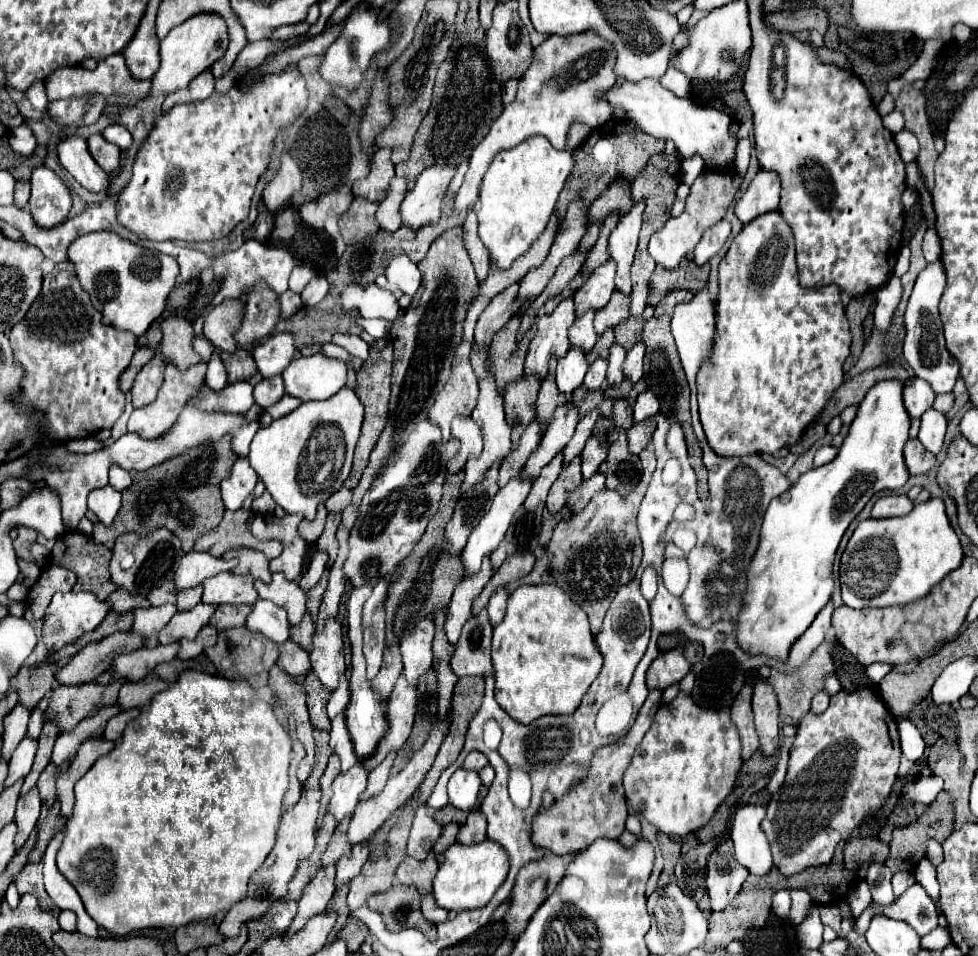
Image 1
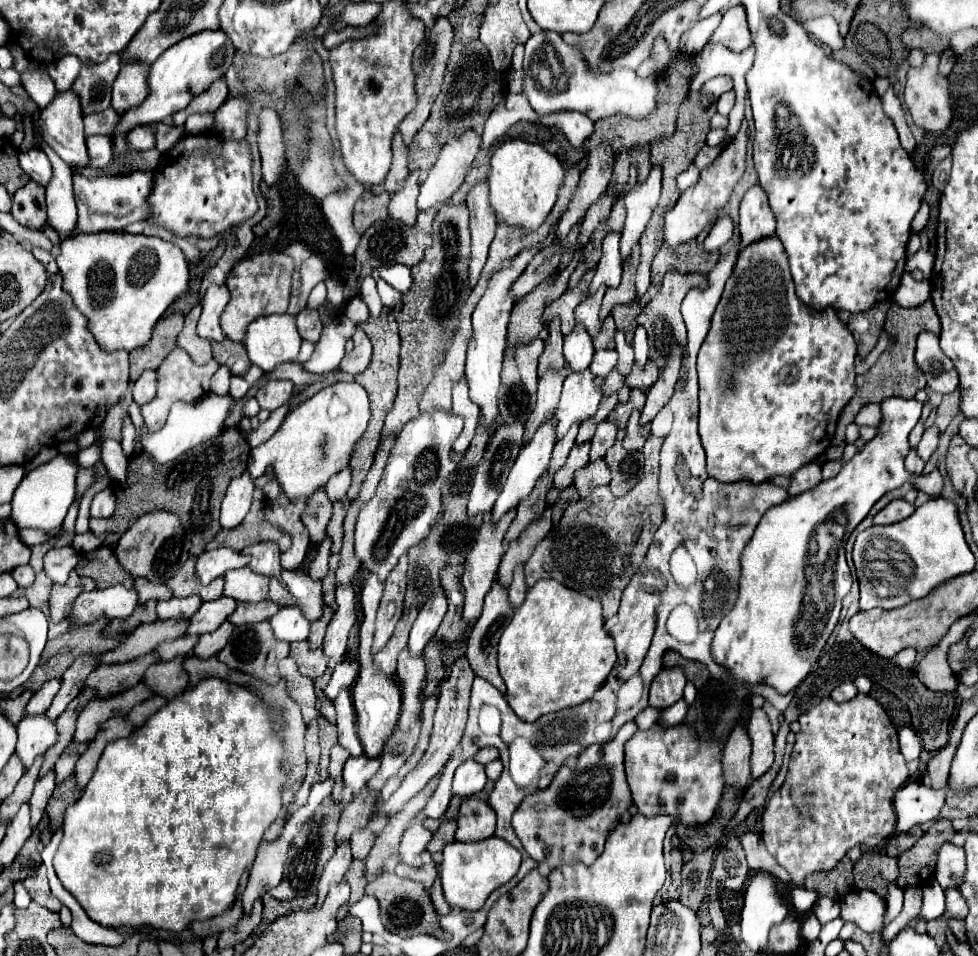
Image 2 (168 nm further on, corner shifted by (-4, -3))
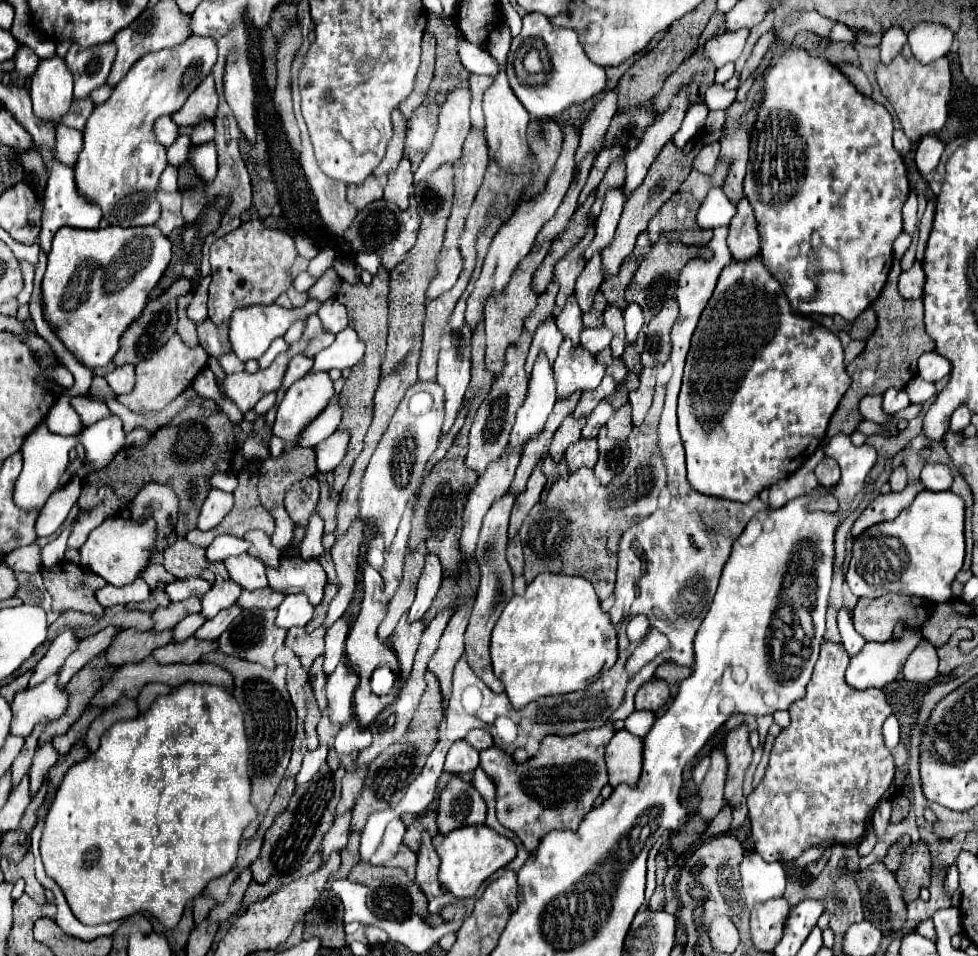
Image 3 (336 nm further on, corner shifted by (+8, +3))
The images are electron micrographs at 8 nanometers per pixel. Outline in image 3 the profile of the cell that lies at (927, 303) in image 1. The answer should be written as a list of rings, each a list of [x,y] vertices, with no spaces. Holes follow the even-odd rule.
[[[936,352],[922,354],[920,360],[918,360],[918,374],[926,382],[938,382],[944,376],[948,376],[950,370],[952,370],[952,364],[944,356],[940,356]]]

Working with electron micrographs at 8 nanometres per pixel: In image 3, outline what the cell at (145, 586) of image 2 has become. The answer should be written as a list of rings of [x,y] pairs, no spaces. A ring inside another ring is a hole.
[[[152,562],[150,566],[148,566],[148,570],[144,570],[144,574],[142,574],[142,578],[154,588],[158,582],[164,582],[164,584],[168,584],[168,582],[172,582],[172,580],[176,580],[170,572],[166,572],[166,568],[162,566],[162,564],[156,564],[156,562]]]

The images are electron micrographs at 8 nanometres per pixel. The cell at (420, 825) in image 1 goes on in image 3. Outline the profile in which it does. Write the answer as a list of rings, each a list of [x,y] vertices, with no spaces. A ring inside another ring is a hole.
[[[400,818],[392,820],[392,822],[386,826],[386,832],[384,832],[384,838],[382,838],[378,850],[376,850],[374,856],[370,858],[370,864],[384,864],[386,860],[390,860],[390,858],[398,852],[398,846],[402,844],[404,830],[406,830],[406,826],[402,824]]]

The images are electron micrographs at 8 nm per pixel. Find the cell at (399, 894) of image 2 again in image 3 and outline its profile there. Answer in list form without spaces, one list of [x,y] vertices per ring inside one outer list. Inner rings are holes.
[[[358,862],[348,878],[352,882],[360,882],[364,886],[368,886],[370,894],[368,894],[368,908],[378,914],[380,918],[386,920],[406,920],[412,914],[420,914],[424,920],[430,916],[428,914],[428,898],[426,894],[420,890],[420,886],[416,882],[412,882],[406,872],[402,868],[386,868],[386,866],[372,866],[368,862]]]

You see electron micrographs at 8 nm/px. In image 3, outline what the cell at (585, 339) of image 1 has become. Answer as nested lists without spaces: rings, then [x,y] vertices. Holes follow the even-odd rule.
[[[594,254],[586,268],[582,270],[578,282],[576,282],[576,298],[578,298],[578,304],[582,308],[582,312],[588,312],[588,308],[592,306],[594,302],[594,294],[598,292],[600,284],[604,280],[604,270],[602,270],[602,256],[600,254]]]

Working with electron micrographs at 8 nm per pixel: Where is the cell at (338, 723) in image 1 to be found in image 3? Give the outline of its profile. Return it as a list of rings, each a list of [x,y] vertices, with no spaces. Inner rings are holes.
[[[340,660],[336,670],[326,680],[328,716],[334,724],[344,726],[344,722],[348,722],[348,716],[352,714],[352,698],[356,684],[358,672],[346,660]]]

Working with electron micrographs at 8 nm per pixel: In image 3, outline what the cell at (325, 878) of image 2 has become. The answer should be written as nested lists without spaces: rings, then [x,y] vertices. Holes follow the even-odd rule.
[[[348,810],[342,816],[336,816],[332,828],[326,832],[324,840],[322,840],[322,858],[326,860],[328,854],[332,854],[332,850],[342,850],[348,842],[348,834],[350,834],[350,816],[352,812]]]

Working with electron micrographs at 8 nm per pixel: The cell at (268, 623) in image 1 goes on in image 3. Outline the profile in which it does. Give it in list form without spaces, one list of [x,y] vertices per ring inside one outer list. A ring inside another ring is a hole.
[[[286,594],[284,602],[278,606],[276,624],[282,628],[304,626],[312,620],[314,606],[308,602],[306,594]]]

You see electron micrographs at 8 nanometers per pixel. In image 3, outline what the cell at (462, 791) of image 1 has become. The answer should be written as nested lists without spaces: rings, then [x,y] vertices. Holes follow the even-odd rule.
[[[458,740],[452,744],[446,756],[444,770],[450,774],[464,774],[478,768],[478,750],[474,750],[466,740]]]

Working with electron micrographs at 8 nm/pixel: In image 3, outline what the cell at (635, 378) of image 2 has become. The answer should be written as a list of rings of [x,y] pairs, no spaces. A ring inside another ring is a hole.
[[[644,332],[638,334],[638,340],[634,344],[626,344],[626,350],[622,354],[628,370],[634,374],[640,374],[640,370],[642,370],[642,362],[640,362],[642,348],[644,348]]]

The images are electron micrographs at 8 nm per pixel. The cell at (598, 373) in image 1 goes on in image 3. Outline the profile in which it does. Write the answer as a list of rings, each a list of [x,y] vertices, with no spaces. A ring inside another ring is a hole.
[[[600,326],[600,328],[584,328],[582,336],[580,336],[580,344],[592,354],[598,354],[606,346],[610,346],[610,340],[612,340],[612,332],[608,328],[604,328],[604,326]]]

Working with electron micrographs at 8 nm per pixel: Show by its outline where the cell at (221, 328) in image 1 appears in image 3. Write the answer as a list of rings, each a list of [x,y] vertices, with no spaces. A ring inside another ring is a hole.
[[[210,276],[202,278],[196,292],[194,292],[194,298],[188,306],[188,318],[196,324],[204,322],[208,318],[208,312],[206,312],[206,300],[208,300],[208,284],[210,284]]]

